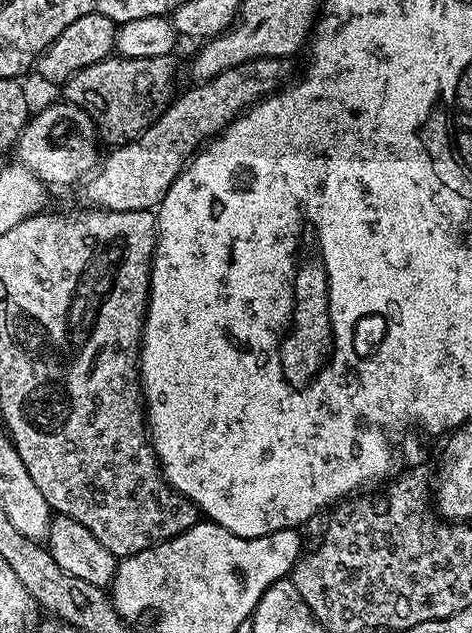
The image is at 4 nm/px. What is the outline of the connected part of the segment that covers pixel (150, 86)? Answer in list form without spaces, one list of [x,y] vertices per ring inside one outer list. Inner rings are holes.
[[[171,55],[148,59],[108,57],[70,75],[62,84],[61,95],[73,106],[88,111],[92,121],[99,126],[98,138],[116,148],[137,138],[172,102],[171,86],[175,83],[173,60]]]

